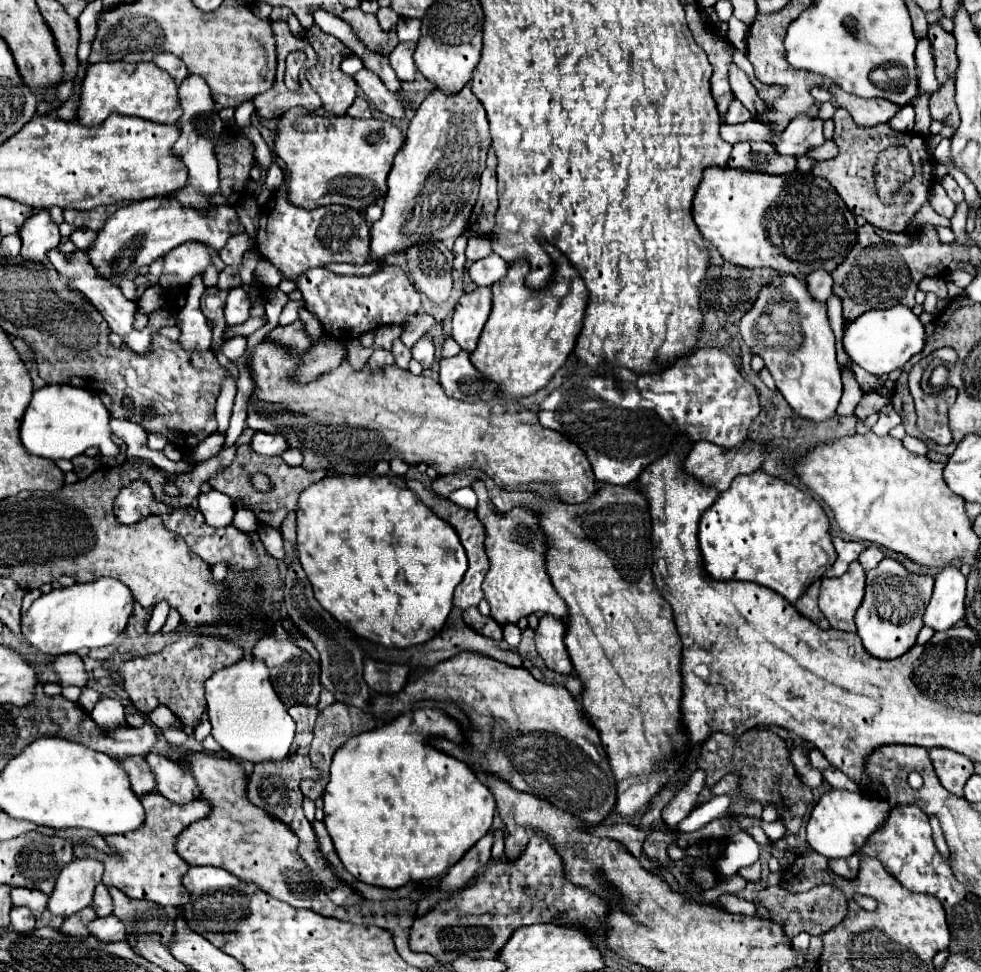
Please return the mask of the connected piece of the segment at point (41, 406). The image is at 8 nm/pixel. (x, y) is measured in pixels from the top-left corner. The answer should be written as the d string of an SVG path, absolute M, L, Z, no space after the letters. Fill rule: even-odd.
M46 384L34 392L22 420L20 438L30 454L50 460L72 460L92 446L96 446L104 456L120 454L118 446L112 442L110 412L102 404L100 396L96 392L68 384Z

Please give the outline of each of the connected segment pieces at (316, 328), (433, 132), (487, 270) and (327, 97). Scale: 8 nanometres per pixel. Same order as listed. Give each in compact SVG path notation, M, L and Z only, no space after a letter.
M300 308L300 322L306 326L304 330L306 330L306 334L308 334L308 338L312 338L312 340L318 340L320 336L322 336L322 326L320 326L320 322L318 322L318 318L314 316L314 314L310 314L306 308Z
M470 82L452 96L446 96L440 90L434 90L420 104L416 116L410 122L404 150L394 158L392 172L388 176L388 196L384 204L384 214L378 222L372 224L372 252L370 262L382 262L386 254L402 252L424 240L456 240L468 224L468 214L476 204L480 190L480 174L486 168L486 154L490 150L490 128L486 120L486 110L476 100L470 90Z
M490 254L488 258L482 258L470 266L470 278L476 286L492 286L500 278L506 276L508 262L504 262L498 254Z
M312 26L306 38L318 54L318 64L306 72L306 78L322 98L322 108L334 116L344 116L356 98L356 82L342 70L332 70L332 36Z

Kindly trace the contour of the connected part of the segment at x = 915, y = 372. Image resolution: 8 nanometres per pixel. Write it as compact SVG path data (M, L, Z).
M920 360L908 376L909 390L914 396L914 404L917 413L917 427L924 432L930 440L936 444L950 444L952 432L948 428L948 408L956 400L956 388L944 386L938 394L924 394L920 385L922 372L926 370L928 360Z

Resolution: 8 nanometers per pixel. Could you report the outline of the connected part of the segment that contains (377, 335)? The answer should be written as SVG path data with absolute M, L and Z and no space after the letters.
M388 325L378 328L378 330L374 332L374 344L372 344L372 350L376 350L376 348L390 350L390 348L392 348L392 340L400 338L400 334L402 334L400 325Z

